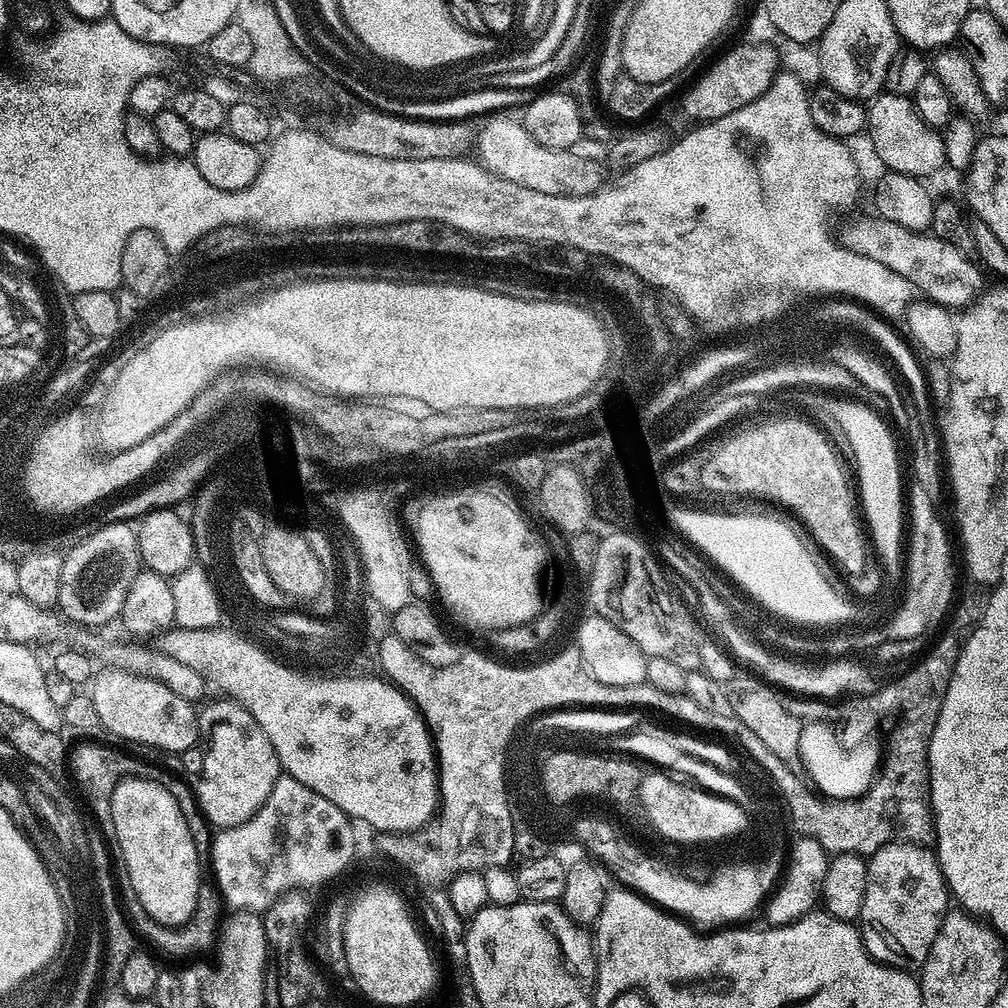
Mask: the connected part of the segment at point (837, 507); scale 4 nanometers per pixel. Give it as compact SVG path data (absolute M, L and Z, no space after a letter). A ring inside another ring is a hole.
M796 419L800 420L772 420L769 424L748 428L745 432L738 433L733 440L726 441L717 452L713 451L708 456L712 462L710 471L704 472L704 490L717 494L749 492L756 498L765 496L768 500L777 500L808 527L809 534L836 559L837 569L841 573L845 573L847 568L860 569L870 563L870 548L858 515L858 500L853 485L852 488L848 485L848 476L844 473L835 450L828 445L827 438L814 425L807 424L804 421L807 419Z

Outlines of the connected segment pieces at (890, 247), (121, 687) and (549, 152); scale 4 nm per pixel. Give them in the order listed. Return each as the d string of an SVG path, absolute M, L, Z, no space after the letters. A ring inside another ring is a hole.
M879 218L871 219L865 224L858 225L849 234L847 247L853 252L874 258L876 262L882 262L882 266L895 272L936 272L936 293L930 296L933 303L949 310L963 310L985 291L985 273L981 265L954 246L950 246L950 242L942 242L931 234L911 232L902 226L894 226L894 222L886 222Z
M104 670L93 679L90 695L97 707L105 731L132 744L161 748L164 752L179 754L198 744L198 712L189 701L156 681L138 677L134 673ZM116 688L116 692L112 692ZM193 708L193 709L192 709Z
M492 114L484 122L476 136L475 159L481 168L491 172L493 176L509 180L518 186L526 186L530 190L542 190L542 194L559 196L581 196L598 187L595 166L590 161L583 160L579 151L547 148L542 146L542 142L534 142L523 123L519 119L511 120L508 114Z

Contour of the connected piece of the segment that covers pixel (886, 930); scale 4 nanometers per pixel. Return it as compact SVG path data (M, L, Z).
M897 842L879 848L867 857L866 863L868 866L866 898L862 898L862 910L858 921L860 937L864 939L866 950L875 960L881 964L889 964L891 968L919 969L926 963L931 944L950 908L948 883L944 881L935 851L923 844Z

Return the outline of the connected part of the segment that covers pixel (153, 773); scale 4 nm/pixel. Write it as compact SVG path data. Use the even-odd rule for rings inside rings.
M80 742L76 749L70 752L70 772L76 779L76 784L80 787L83 803L90 809L92 816L97 821L104 822L108 820L108 811L110 810L110 798L114 794L114 786L122 782L127 776L140 776L143 780L157 780L158 783L170 790L178 802L178 810L182 810L182 818L186 818L186 826L190 826L190 834L196 832L194 840L200 840L201 852L206 853L208 857L212 855L212 838L214 835L213 825L209 824L204 813L200 811L200 801L197 800L193 785L187 779L179 780L176 776L171 776L168 772L163 772L160 768L155 768L152 764L143 764L140 760L135 760L132 756L127 756L124 752L119 752L116 748L107 748L104 742Z

